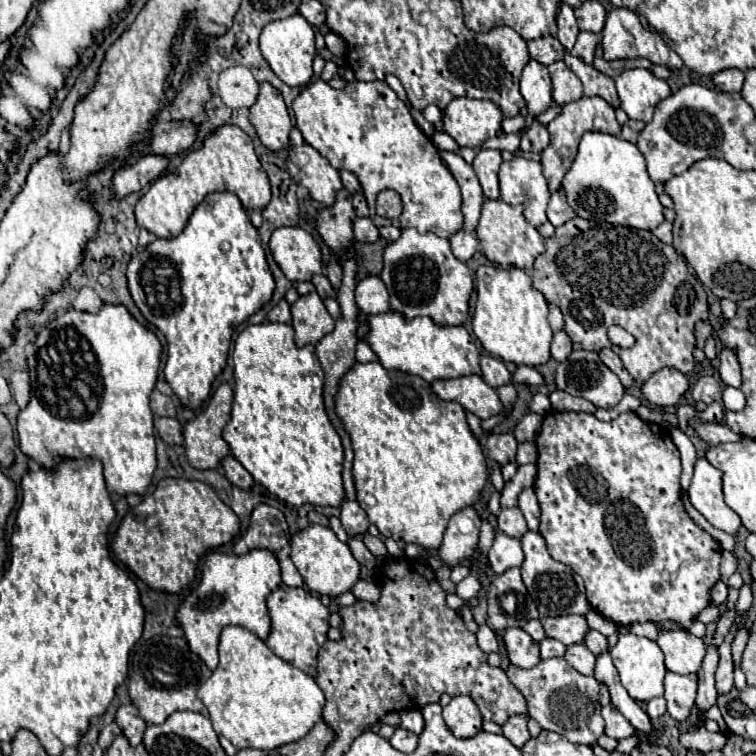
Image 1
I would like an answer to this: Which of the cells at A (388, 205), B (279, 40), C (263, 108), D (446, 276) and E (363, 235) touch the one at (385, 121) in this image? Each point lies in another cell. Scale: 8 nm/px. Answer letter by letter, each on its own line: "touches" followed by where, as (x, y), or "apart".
A: touches (401, 201)
B: touches (308, 83)
C: touches (291, 116)
D: touches (425, 232)
E: touches (373, 222)

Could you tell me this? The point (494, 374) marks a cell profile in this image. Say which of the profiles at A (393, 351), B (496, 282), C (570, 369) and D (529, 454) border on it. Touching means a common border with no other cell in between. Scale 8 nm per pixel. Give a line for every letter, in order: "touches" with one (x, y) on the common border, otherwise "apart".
A: touches (479, 365)
B: touches (496, 357)
C: apart
D: apart

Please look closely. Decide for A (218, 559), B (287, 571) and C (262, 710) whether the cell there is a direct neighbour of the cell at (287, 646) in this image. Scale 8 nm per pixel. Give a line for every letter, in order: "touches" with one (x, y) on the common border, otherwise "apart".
A: touches (267, 609)
B: touches (291, 586)
C: touches (287, 660)

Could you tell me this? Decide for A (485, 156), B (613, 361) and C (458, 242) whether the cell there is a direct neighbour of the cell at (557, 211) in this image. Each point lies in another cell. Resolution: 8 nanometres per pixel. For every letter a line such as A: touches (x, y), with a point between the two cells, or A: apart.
A: apart
B: apart
C: apart

